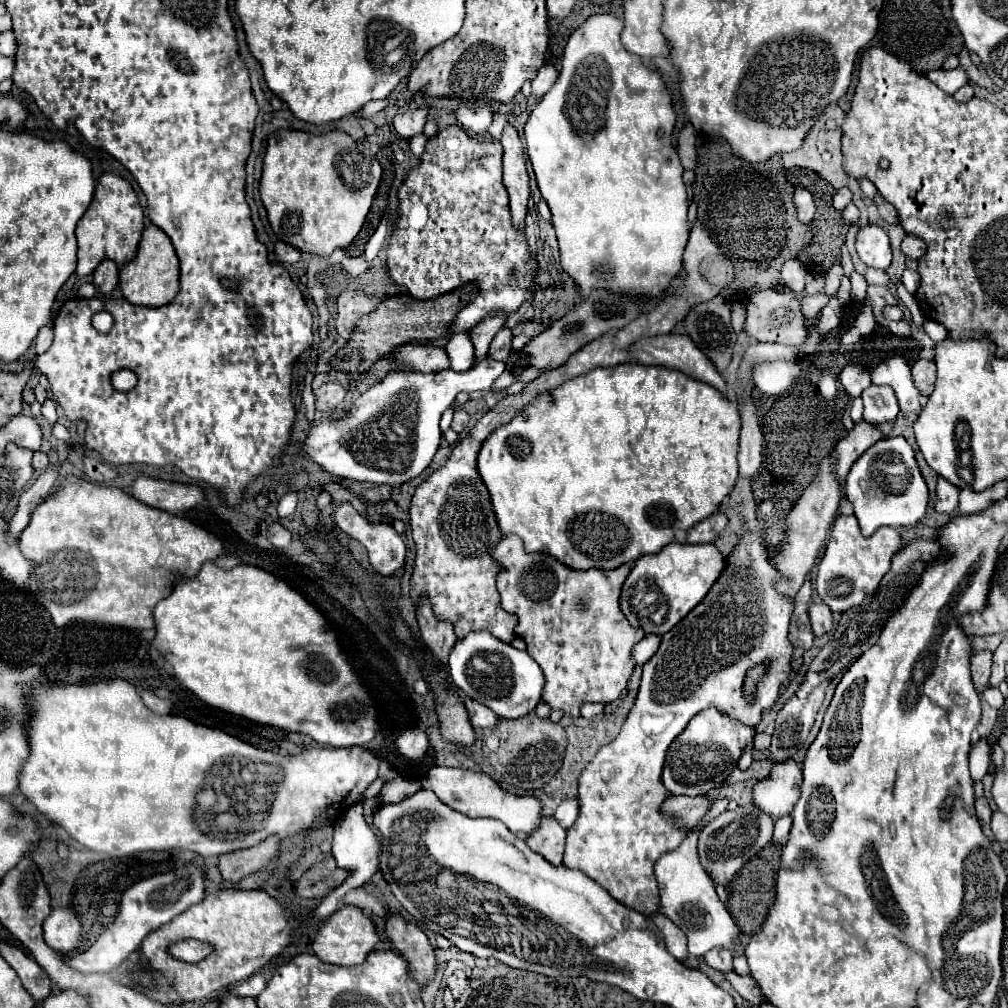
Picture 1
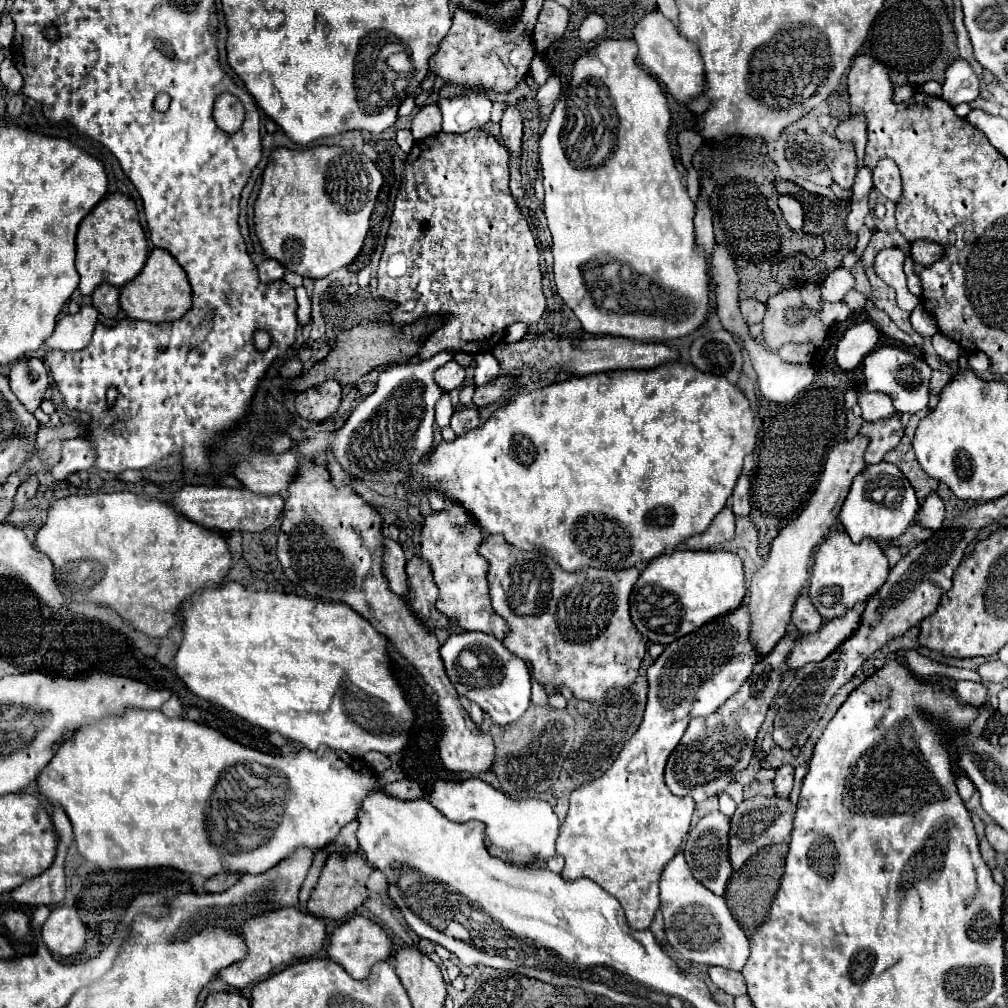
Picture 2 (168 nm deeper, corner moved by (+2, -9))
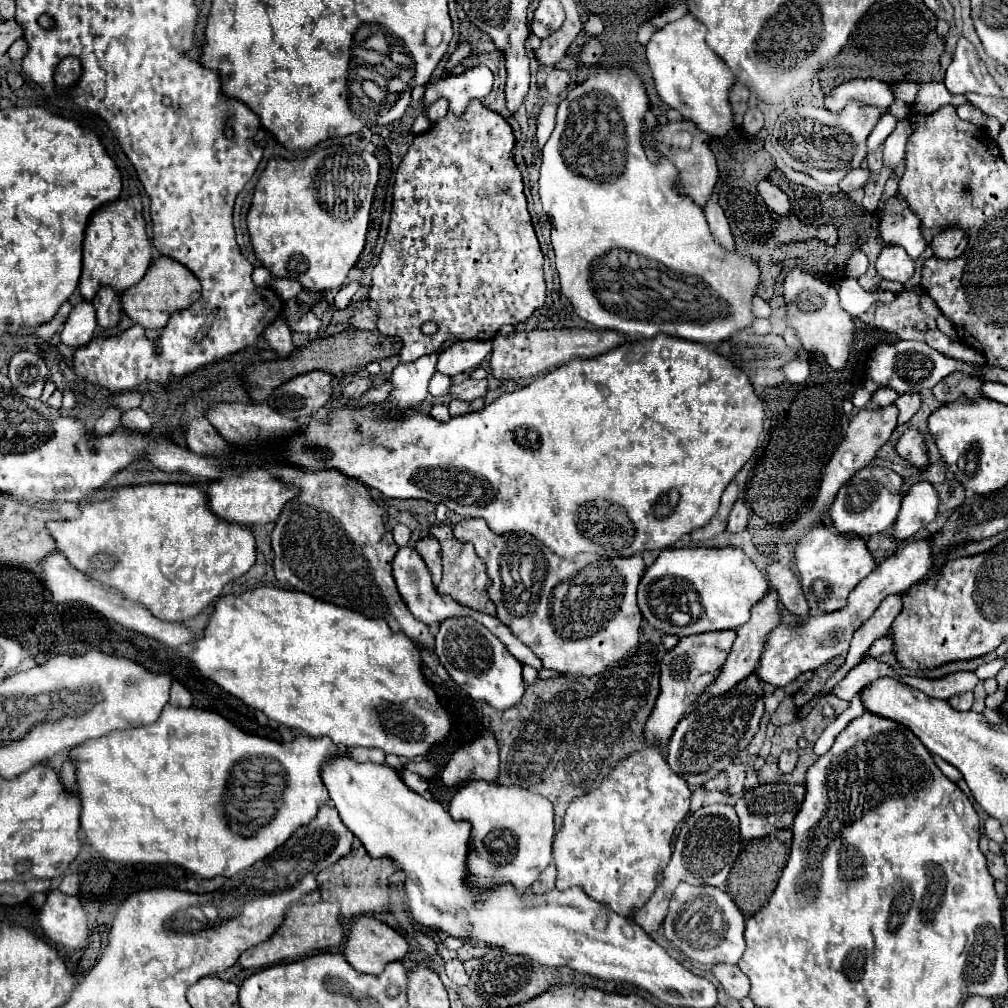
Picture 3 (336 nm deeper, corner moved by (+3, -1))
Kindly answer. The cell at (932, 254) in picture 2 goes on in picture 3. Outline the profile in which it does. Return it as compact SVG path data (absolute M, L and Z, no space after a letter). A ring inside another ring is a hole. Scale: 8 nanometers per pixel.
M949 228L941 234L937 234L933 240L931 240L931 248L933 248L933 254L937 258L957 258L963 254L967 246L967 234L961 230L961 228Z

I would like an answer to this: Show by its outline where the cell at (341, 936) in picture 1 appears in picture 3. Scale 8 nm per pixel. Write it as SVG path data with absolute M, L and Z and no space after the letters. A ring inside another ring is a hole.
M359 916L353 920L353 924L349 928L349 934L347 934L347 940L343 946L343 956L357 972L381 974L387 962L405 958L407 950L409 950L409 944L397 930L393 930L391 926L387 926L385 922L381 922L373 916Z

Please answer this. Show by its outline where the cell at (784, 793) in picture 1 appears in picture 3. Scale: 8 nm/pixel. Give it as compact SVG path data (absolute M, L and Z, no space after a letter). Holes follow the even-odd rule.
M785 750L785 752L779 756L779 770L781 770L783 774L793 772L795 764L797 764L797 752L787 752L787 750Z

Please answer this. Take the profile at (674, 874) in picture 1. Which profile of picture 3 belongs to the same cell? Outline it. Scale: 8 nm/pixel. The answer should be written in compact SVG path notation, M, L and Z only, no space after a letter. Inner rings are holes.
M679 884L673 892L669 912L663 920L665 938L685 956L701 964L737 964L745 952L745 918L725 890L713 886Z

